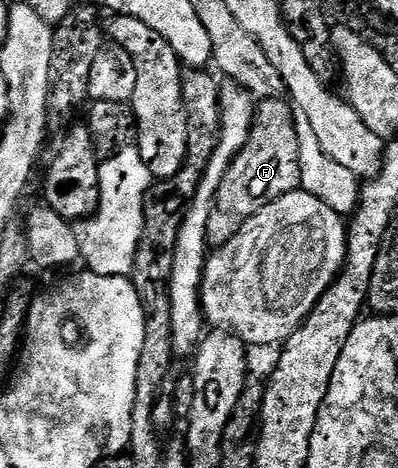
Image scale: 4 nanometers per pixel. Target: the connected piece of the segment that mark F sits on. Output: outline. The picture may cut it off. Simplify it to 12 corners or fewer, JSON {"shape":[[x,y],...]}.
{"shape":[[260,99],[207,223],[224,248],[301,184],[292,105]]}

